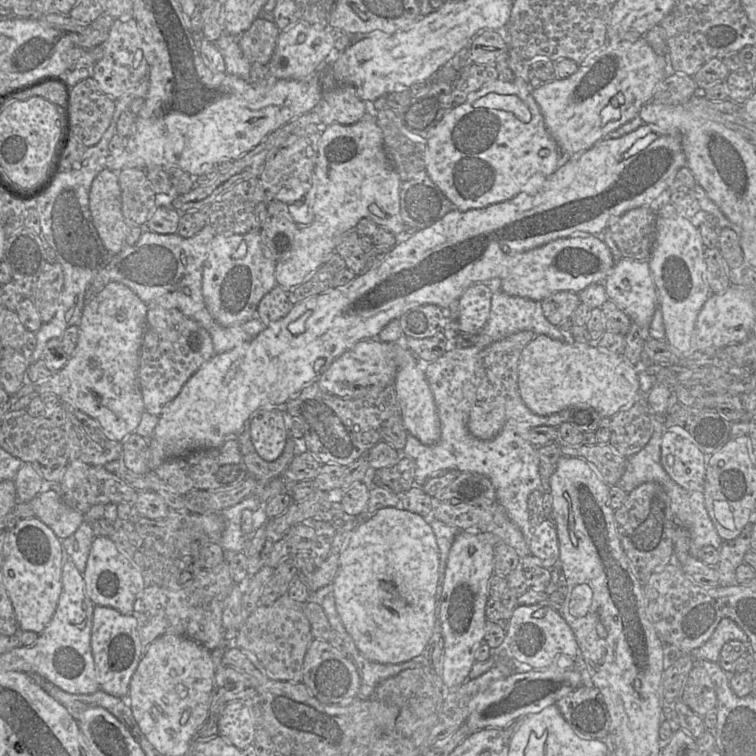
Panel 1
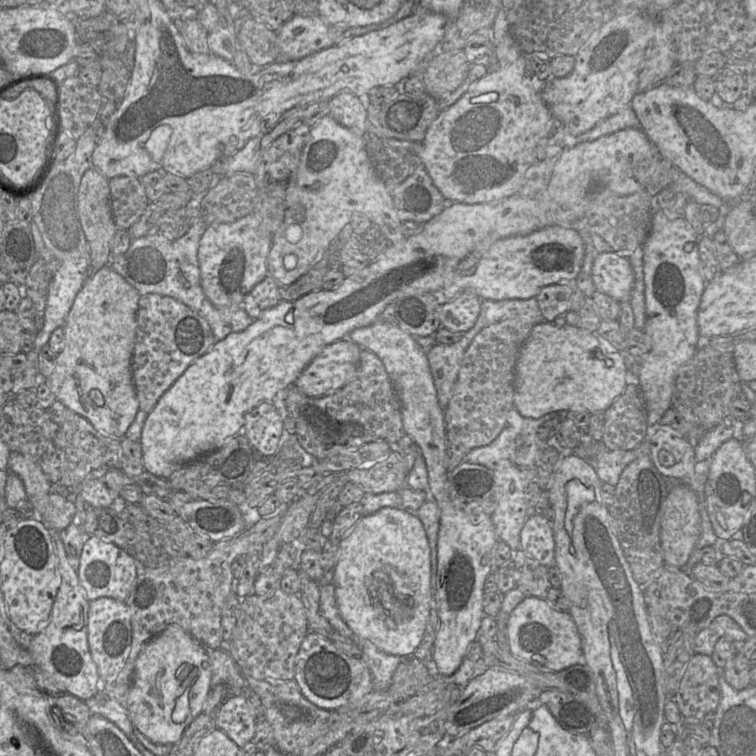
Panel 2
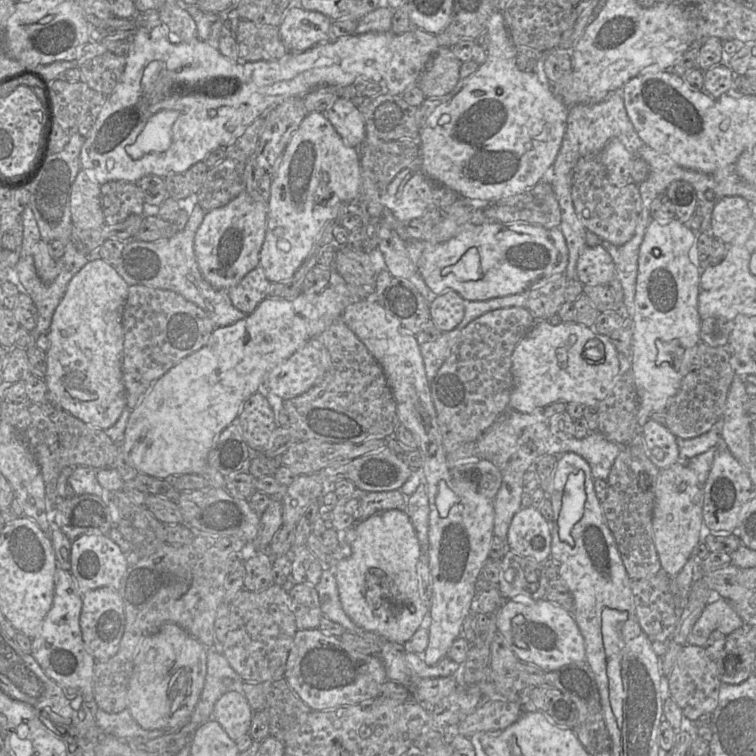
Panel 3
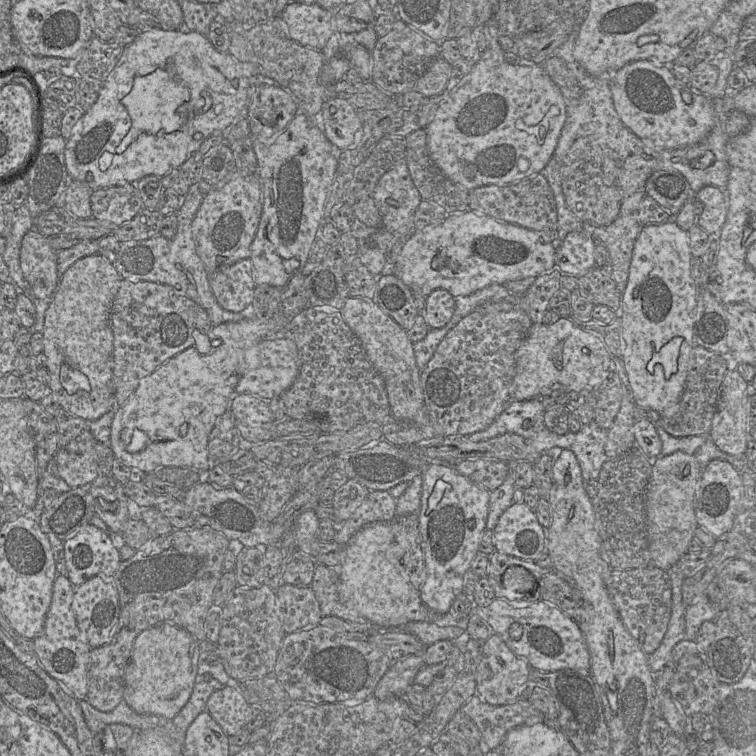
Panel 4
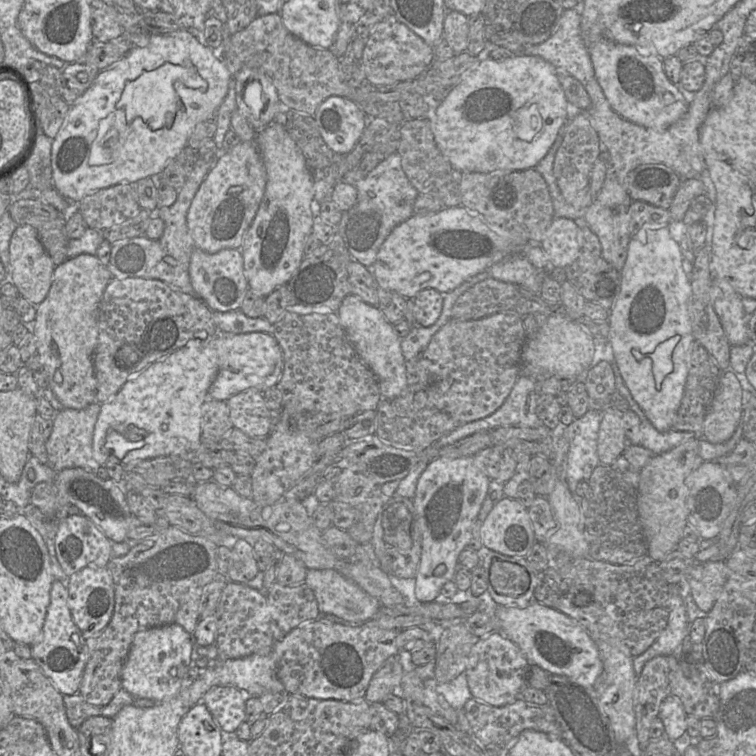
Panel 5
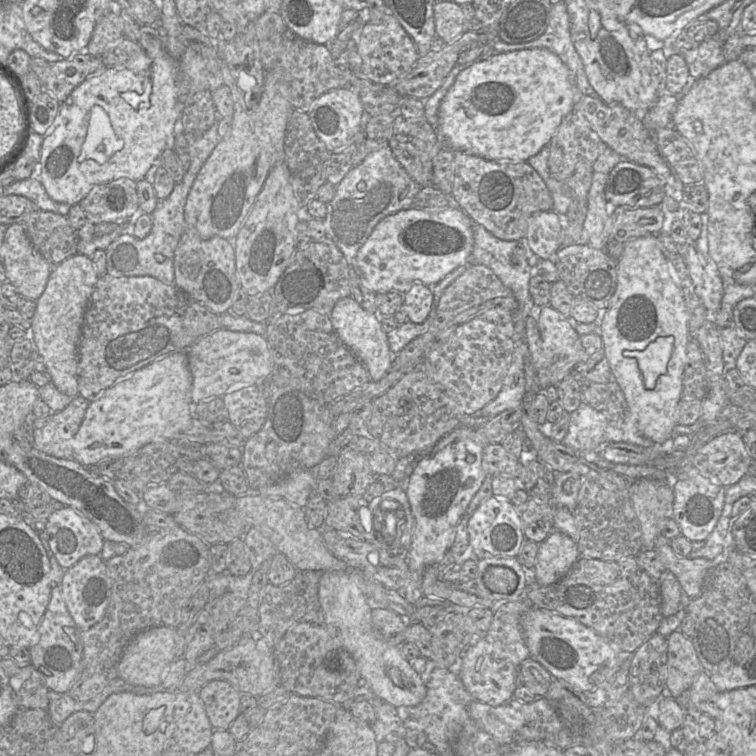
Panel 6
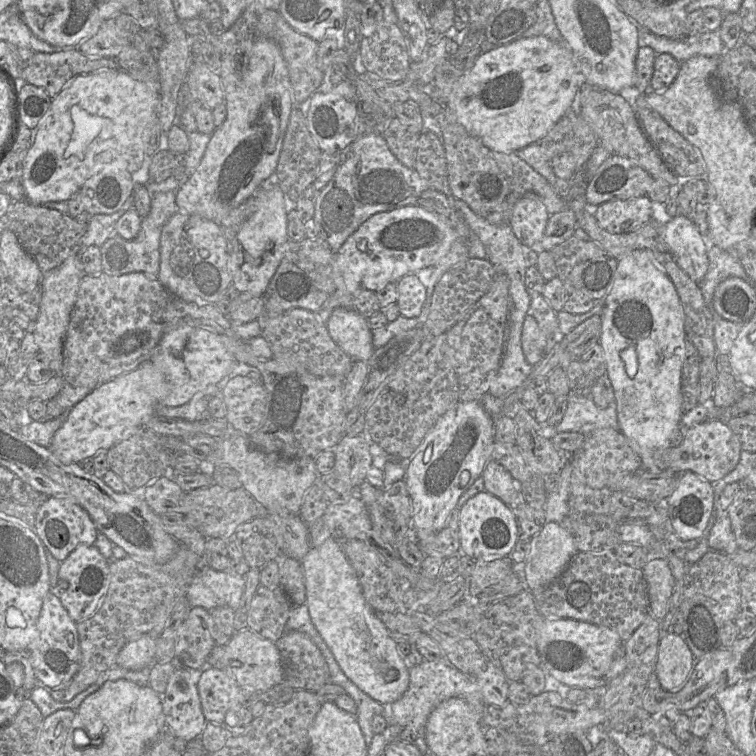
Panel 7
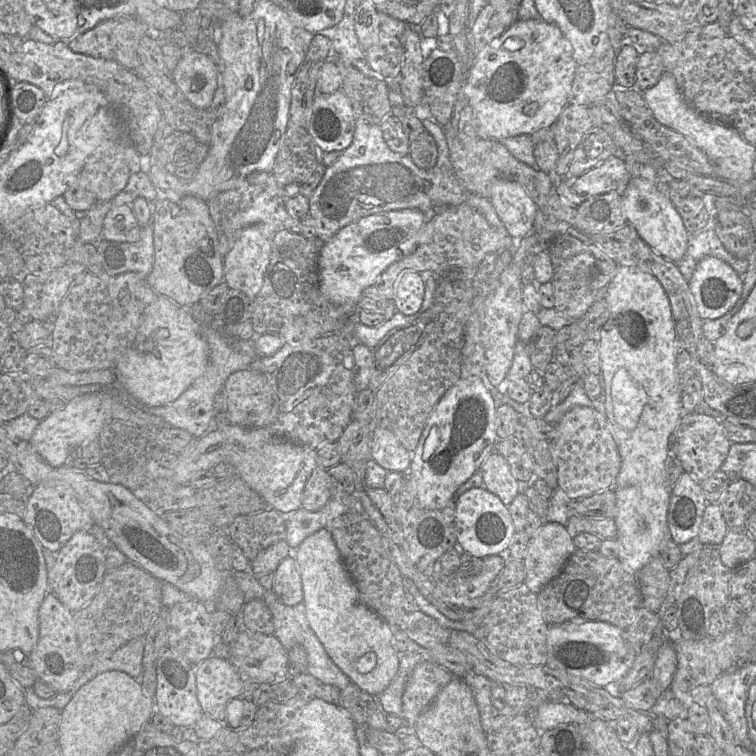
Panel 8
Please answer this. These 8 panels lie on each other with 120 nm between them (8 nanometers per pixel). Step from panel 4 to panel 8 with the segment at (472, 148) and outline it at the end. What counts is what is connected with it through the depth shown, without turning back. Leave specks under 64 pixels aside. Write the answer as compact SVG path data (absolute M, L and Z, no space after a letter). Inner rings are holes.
M518 19L502 35L493 39L482 49L482 51L476 55L474 64L468 74L466 85L464 87L464 93L473 112L473 118L477 127L478 137L502 141L506 138L519 135L531 136L541 128L551 127L557 121L565 107L568 105L569 97L571 94L571 87L577 67L578 63L575 57L574 48L570 41L564 36L562 31L556 25L546 22L542 19Z

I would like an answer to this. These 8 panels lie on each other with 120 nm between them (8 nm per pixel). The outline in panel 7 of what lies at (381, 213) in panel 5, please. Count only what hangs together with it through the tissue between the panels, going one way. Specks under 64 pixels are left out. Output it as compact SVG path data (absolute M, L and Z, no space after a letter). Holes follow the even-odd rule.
M365 134L359 136L352 143L352 156L339 165L332 179L319 191L319 194L314 199L315 213L313 218L318 225L320 237L336 253L347 238L371 216L417 204L422 192L430 188L429 182L422 178L414 168L404 166L394 156L382 134Z

